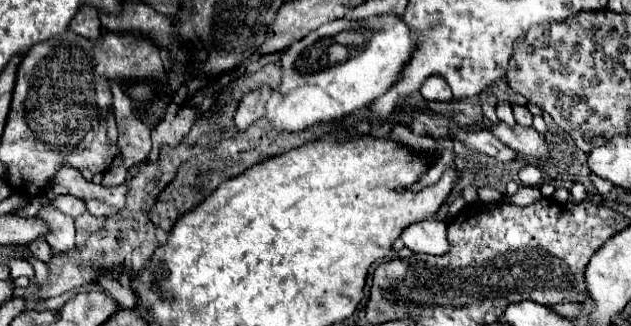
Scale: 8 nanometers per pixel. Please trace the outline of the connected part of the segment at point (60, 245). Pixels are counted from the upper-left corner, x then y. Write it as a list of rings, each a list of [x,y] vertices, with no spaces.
[[[45,208],[37,216],[49,220],[51,232],[47,234],[47,242],[55,252],[67,252],[75,248],[75,226],[71,216],[65,216],[55,208]]]

